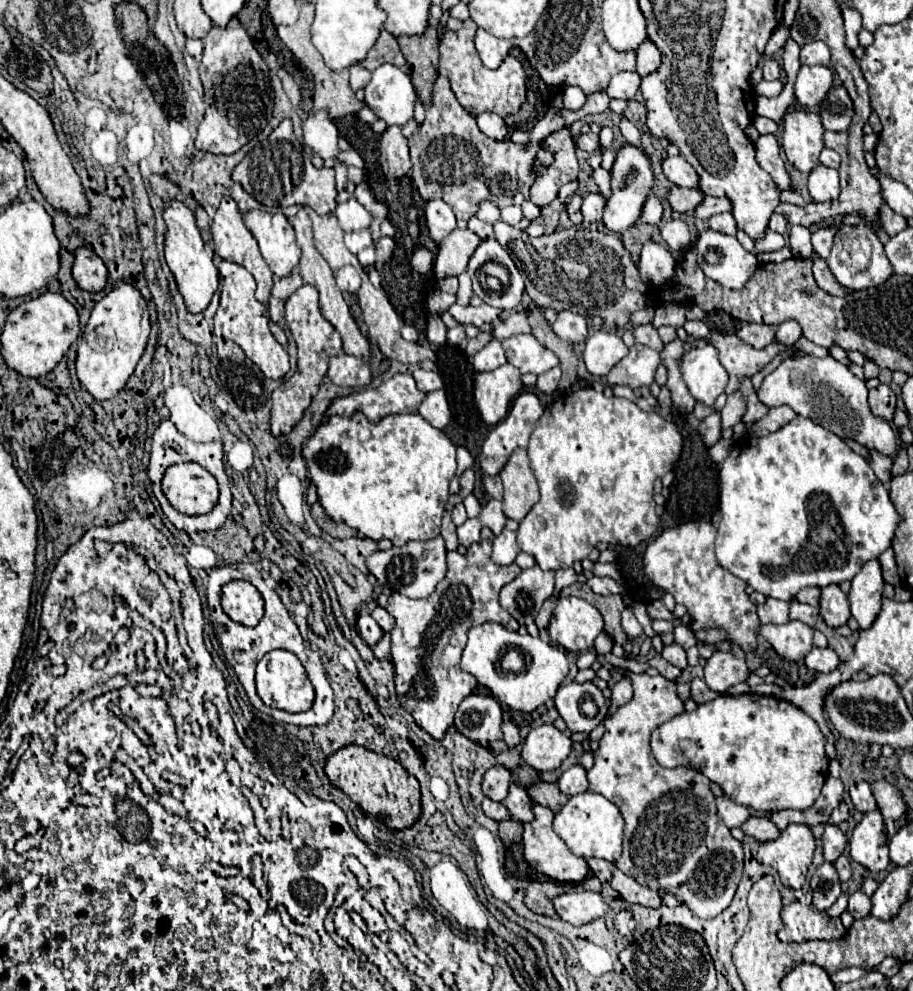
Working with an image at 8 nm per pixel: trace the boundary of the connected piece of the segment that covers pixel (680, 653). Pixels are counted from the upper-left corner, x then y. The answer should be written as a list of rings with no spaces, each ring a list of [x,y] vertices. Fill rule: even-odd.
[[[671,644],[671,646],[663,646],[663,652],[661,652],[661,656],[667,660],[667,662],[671,662],[673,666],[677,666],[677,668],[687,668],[687,658],[685,658],[685,650],[681,648],[681,646],[677,646],[677,644]]]

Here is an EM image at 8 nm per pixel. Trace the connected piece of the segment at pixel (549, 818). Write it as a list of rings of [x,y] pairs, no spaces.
[[[535,804],[533,806],[533,814],[535,814],[535,820],[525,824],[525,832],[523,832],[523,854],[525,854],[525,860],[541,874],[557,880],[557,882],[583,882],[587,872],[589,872],[589,866],[583,858],[575,856],[567,846],[565,842],[553,832],[551,824],[553,824],[553,812],[547,808],[547,806],[541,806],[541,804]]]

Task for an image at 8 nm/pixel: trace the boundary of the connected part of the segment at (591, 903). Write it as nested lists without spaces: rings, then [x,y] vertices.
[[[577,892],[577,894],[561,894],[553,900],[557,914],[573,924],[583,926],[591,920],[601,918],[607,912],[607,904],[597,892]]]

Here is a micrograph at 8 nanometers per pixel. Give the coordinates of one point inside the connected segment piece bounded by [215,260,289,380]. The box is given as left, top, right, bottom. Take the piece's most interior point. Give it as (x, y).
(241, 318)

